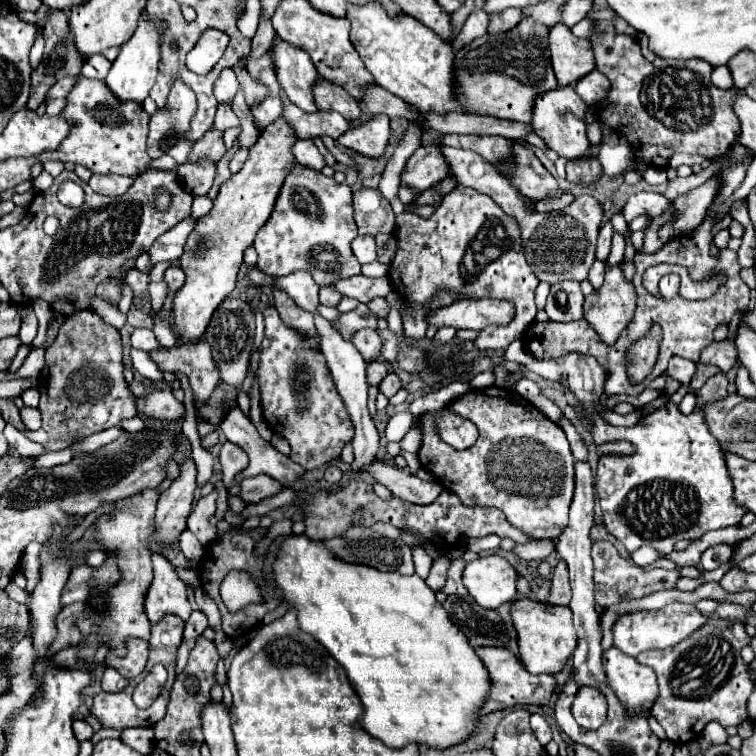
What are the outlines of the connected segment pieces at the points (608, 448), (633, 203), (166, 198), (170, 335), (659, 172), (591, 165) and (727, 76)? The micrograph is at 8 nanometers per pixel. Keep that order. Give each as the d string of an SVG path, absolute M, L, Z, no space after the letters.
M607 443L603 447L597 447L597 453L619 453L619 455L629 455L631 451L631 443Z
M637 193L625 203L623 213L625 213L627 223L631 223L631 219L645 215L645 213L651 217L661 217L669 205L671 201L661 193Z
M159 189L155 195L155 209L157 211L167 211L171 207L171 195L167 193L167 189Z
M167 321L155 323L153 333L155 333L157 341L159 341L163 347L173 347L173 345L177 345L177 335L175 335L175 331L171 331L171 325L169 325Z
M648 167L647 171L643 174L643 179L650 185L659 185L668 180L666 170L663 168Z
M589 155L589 157L567 161L567 179L571 183L579 183L579 181L591 183L597 177L601 177L601 165L597 157Z
M721 65L721 67L715 67L713 73L711 73L711 83L719 89L729 89L733 85L733 79L731 79L731 73L727 69L727 65Z

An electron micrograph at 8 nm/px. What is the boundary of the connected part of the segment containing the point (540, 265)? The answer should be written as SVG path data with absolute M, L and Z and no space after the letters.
M441 147L441 151L451 167L451 173L457 177L459 185L465 185L465 187L477 189L479 193L489 195L509 217L513 217L519 223L527 263L531 265L539 281L547 281L549 285L553 285L565 279L575 279L575 281L587 279L589 267L595 261L597 231L603 221L603 205L597 199L589 195L581 195L571 205L567 205L565 211L539 213L481 155L475 155L473 151L451 149L451 147Z

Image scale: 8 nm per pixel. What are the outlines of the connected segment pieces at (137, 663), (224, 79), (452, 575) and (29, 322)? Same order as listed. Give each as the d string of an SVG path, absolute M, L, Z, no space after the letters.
M127 639L125 649L127 649L127 655L125 657L119 657L119 655L115 655L115 651L111 651L107 655L105 663L109 667L117 669L123 677L131 679L131 677L139 675L145 669L149 647L147 647L147 643L143 639Z
M233 67L223 69L221 79L217 79L217 85L215 85L215 97L217 97L217 101L223 103L223 101L233 99L235 93L237 93L237 87L239 87L239 81L237 81L237 75L235 75Z
M465 559L453 561L453 565L449 569L449 575L447 575L447 583L441 589L445 595L451 595L451 593L455 593L455 595L467 595L467 589L463 585L463 569L465 569L465 565L467 565Z
M31 313L27 319L23 319L21 323L21 329L19 329L19 339L21 343L25 345L31 345L31 341L35 339L35 333L37 333L37 317Z

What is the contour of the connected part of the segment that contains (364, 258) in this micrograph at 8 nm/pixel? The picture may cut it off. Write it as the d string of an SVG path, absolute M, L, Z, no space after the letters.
M357 237L353 243L353 253L357 257L357 261L363 265L363 263L373 263L377 261L377 245L375 245L375 237Z

